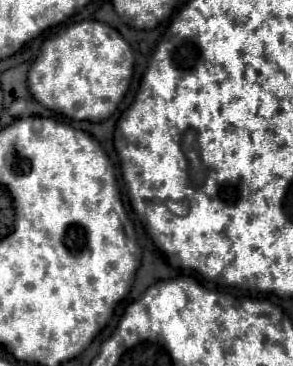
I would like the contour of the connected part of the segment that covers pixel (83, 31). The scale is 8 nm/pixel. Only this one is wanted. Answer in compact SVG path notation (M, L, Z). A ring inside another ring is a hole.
M98 20L66 26L60 34L40 46L40 56L28 72L32 96L46 108L72 120L102 122L122 102L134 68L134 54L120 32Z

